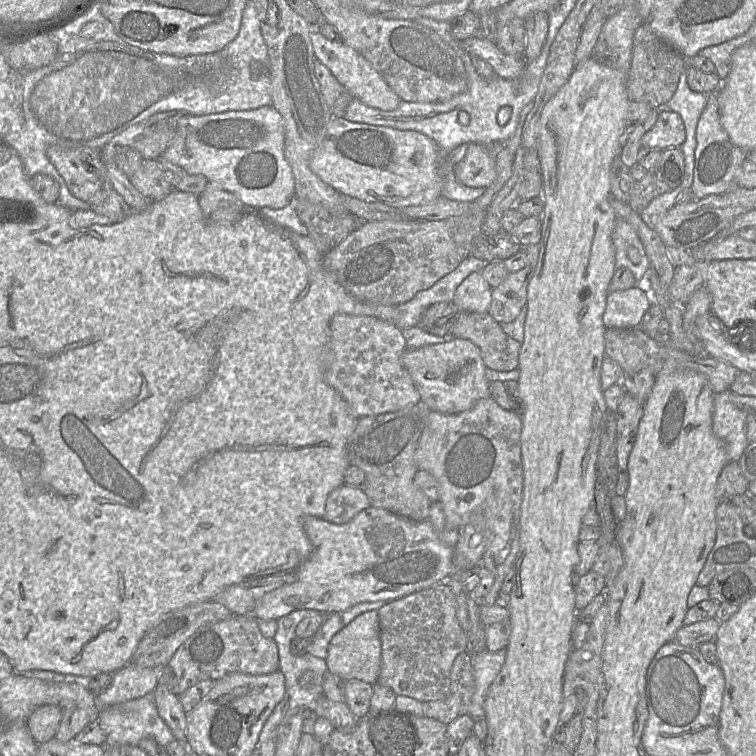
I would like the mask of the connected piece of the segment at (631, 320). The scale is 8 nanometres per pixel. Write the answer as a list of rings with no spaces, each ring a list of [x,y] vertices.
[[[636,286],[627,290],[610,292],[603,323],[606,328],[640,327],[651,304],[651,295]]]

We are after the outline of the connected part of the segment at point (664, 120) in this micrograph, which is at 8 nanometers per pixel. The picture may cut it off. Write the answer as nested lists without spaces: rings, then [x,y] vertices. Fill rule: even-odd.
[[[671,110],[659,112],[655,125],[641,139],[642,148],[664,151],[681,148],[686,140],[686,129],[681,116]]]

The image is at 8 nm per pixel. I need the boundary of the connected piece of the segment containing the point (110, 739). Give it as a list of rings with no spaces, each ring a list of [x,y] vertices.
[[[151,695],[106,708],[100,712],[97,721],[106,733],[106,743],[104,745],[138,746],[141,739],[153,738],[159,745],[166,747],[169,743],[176,740],[170,728],[159,716]]]

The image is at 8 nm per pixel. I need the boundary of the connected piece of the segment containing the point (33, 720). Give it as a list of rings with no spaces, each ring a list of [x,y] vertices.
[[[46,704],[37,707],[27,718],[26,724],[31,737],[39,745],[55,737],[62,718],[62,709]]]

